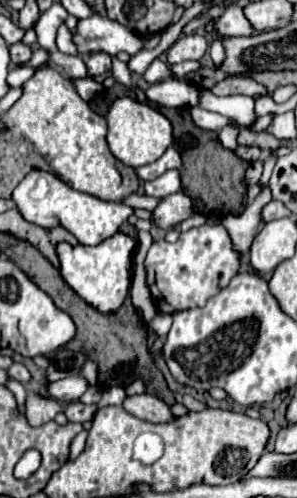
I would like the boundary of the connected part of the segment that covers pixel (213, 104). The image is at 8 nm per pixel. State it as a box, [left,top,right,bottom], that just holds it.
[200,89,256,127]

